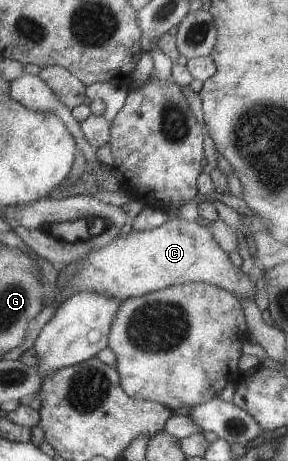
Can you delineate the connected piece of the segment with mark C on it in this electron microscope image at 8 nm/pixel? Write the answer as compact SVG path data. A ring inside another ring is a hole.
M168 219L160 227L154 227L149 231L130 231L126 235L117 236L106 246L87 253L79 259L82 265L79 272L67 281L60 292L65 298L77 292L103 292L107 296L118 300L120 303L127 298L139 297L155 290L164 290L169 286L178 286L187 282L202 282L212 284L228 292L230 295L240 298L252 298L255 293L255 275L244 275L239 267L231 264L229 255L215 243L213 236L207 227L198 225L197 221L184 219Z

